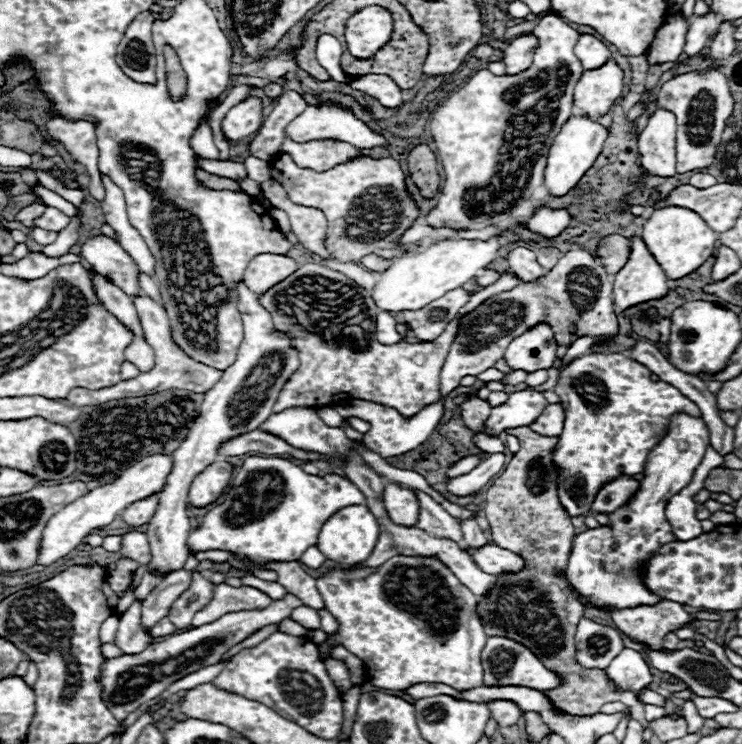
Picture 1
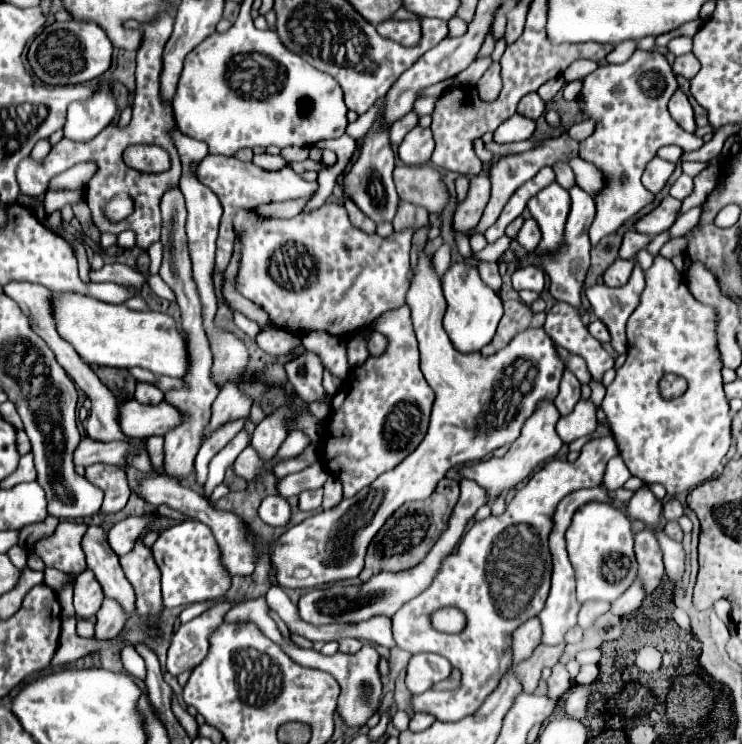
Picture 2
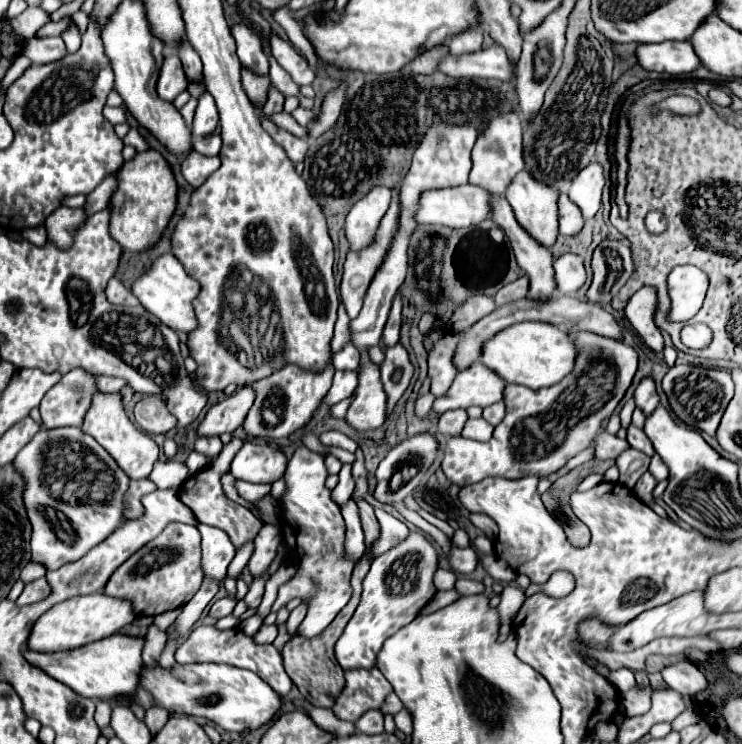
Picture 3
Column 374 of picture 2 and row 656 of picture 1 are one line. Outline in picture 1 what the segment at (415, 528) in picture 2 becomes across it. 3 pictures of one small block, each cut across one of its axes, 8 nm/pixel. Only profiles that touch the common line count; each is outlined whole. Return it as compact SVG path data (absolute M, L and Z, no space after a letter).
M528 426L522 428L514 428L514 430L506 430L508 434L516 434L520 438L520 450L514 454L512 462L508 462L504 474L500 478L496 478L492 482L492 486L486 490L486 520L490 524L490 532L492 532L492 542L502 546L504 550L510 550L518 556L522 556L526 560L526 568L518 574L502 574L496 578L496 586L486 594L478 598L478 616L484 624L484 630L488 636L506 636L512 638L524 646L528 646L546 668L554 670L560 678L562 684L558 688L546 690L544 694L548 696L548 700L566 714L572 716L592 716L600 712L602 704L608 702L624 702L628 706L628 710L632 712L634 718L638 718L644 726L644 706L636 700L634 694L630 692L614 692L612 684L608 682L604 670L594 670L594 672L586 672L582 670L582 666L578 666L576 662L576 646L574 646L574 634L576 634L576 626L578 626L578 618L584 616L584 606L572 596L572 592L566 586L566 580L556 576L560 570L566 570L566 562L568 562L568 554L572 548L572 540L574 540L574 526L572 520L566 518L564 510L560 508L560 502L556 498L556 470L552 466L552 458L550 458L550 450L556 444L556 438L546 438L540 436L536 432L532 432Z

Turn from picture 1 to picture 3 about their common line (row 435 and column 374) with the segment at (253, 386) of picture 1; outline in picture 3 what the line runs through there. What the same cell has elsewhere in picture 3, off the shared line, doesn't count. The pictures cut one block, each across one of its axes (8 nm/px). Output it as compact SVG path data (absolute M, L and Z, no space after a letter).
M378 186L370 190L364 198L360 198L352 210L346 214L346 240L350 244L350 250L362 250L370 246L376 238L378 222L384 218L386 210L390 208L390 190L384 186Z

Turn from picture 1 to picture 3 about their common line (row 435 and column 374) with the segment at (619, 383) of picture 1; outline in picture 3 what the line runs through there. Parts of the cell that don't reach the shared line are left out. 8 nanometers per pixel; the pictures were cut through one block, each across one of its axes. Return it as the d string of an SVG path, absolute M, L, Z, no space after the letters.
M412 532L406 542L398 544L372 562L370 572L362 582L360 604L346 624L344 634L336 642L336 658L344 670L370 668L376 664L376 654L380 652L384 640L410 624L426 606L426 602L436 594L436 586L432 584L436 568L438 554L426 536L418 532Z

